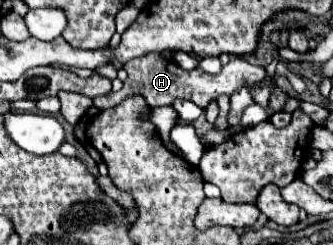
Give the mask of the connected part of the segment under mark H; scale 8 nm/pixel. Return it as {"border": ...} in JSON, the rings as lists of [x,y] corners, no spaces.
{"border":[[[156,52],[152,54],[144,54],[144,56],[138,56],[138,58],[132,58],[126,62],[126,72],[128,72],[128,78],[122,86],[120,92],[110,92],[106,96],[98,96],[94,98],[94,106],[98,110],[106,110],[106,108],[114,108],[118,106],[122,100],[126,100],[128,96],[134,96],[134,94],[140,94],[144,96],[146,104],[150,108],[154,106],[172,106],[174,100],[182,98],[182,100],[192,100],[196,106],[200,108],[208,108],[208,104],[212,100],[218,100],[220,94],[226,94],[230,96],[234,90],[240,90],[242,86],[246,84],[256,84],[256,82],[262,82],[262,68],[260,66],[252,66],[250,62],[242,60],[242,58],[232,58],[220,74],[206,74],[202,70],[182,70],[174,60],[170,58],[164,58]]]}

